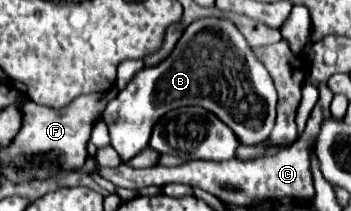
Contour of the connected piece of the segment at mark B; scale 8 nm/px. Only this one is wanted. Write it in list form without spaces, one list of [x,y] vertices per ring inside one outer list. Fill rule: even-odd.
[[[197,19],[189,27],[185,27],[171,55],[153,67],[143,67],[127,83],[127,87],[107,105],[105,123],[109,125],[111,145],[121,155],[123,161],[133,159],[143,147],[147,147],[151,129],[159,121],[159,117],[163,117],[171,109],[185,105],[197,105],[207,109],[209,113],[215,113],[219,119],[225,121],[225,125],[229,125],[235,131],[239,141],[245,145],[259,145],[269,139],[275,125],[275,105],[277,105],[275,85],[271,81],[269,71],[257,59],[255,51],[249,47],[245,37],[239,35],[239,29],[203,29],[203,19]]]

